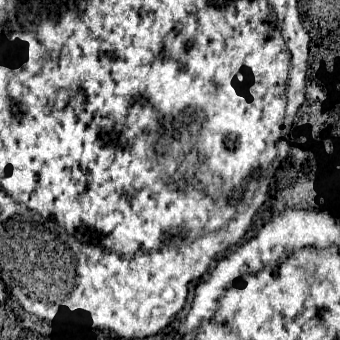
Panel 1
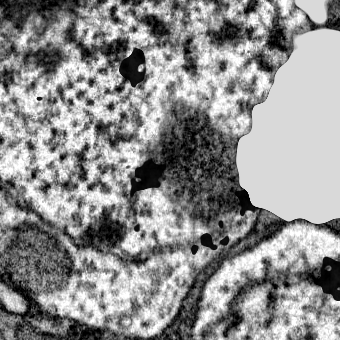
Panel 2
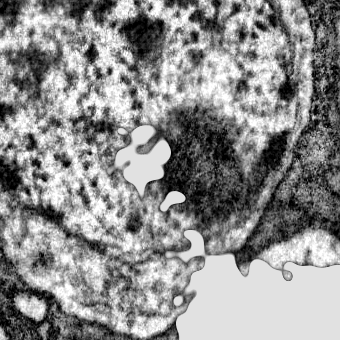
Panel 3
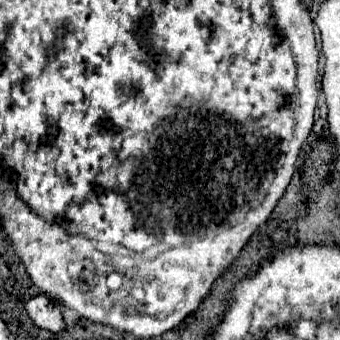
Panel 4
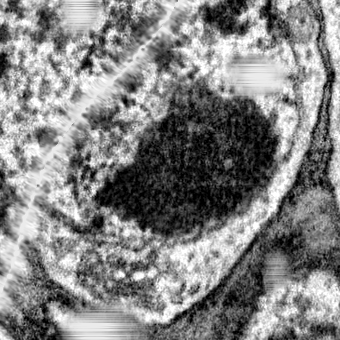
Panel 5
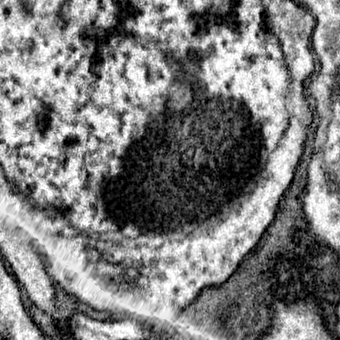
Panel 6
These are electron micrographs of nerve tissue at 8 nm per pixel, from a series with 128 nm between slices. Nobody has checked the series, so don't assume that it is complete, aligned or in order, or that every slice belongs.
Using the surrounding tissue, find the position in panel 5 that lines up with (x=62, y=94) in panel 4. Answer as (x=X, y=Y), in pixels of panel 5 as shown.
(x=60, y=99)

